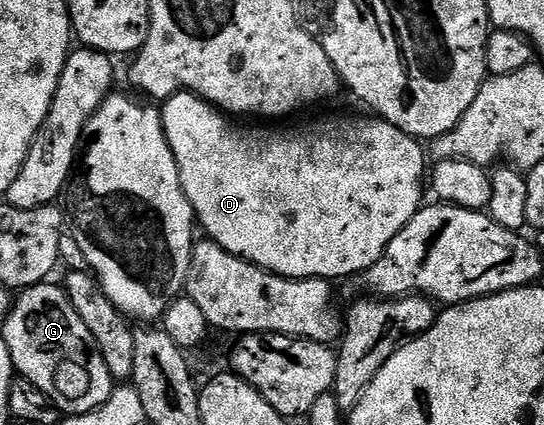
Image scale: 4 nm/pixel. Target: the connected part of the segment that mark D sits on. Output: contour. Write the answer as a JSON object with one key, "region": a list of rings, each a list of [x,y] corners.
{"region":[[[179,93],[173,95],[168,100],[165,100],[161,104],[160,114],[162,116],[162,130],[166,133],[166,140],[168,145],[172,149],[172,153],[176,157],[176,165],[178,166],[178,172],[180,173],[180,181],[182,182],[182,188],[184,193],[188,197],[188,201],[192,205],[197,222],[207,231],[209,238],[213,242],[220,244],[225,251],[238,255],[241,259],[246,259],[249,263],[255,263],[258,267],[263,267],[266,271],[273,271],[276,275],[282,275],[285,279],[328,279],[331,281],[337,281],[341,275],[358,275],[361,276],[372,265],[376,265],[376,261],[380,261],[380,257],[385,255],[388,245],[396,237],[396,233],[400,233],[400,229],[404,229],[404,225],[408,225],[408,221],[412,221],[412,217],[423,206],[424,200],[422,200],[422,183],[424,187],[424,180],[428,175],[428,163],[426,167],[426,159],[428,160],[427,152],[424,150],[423,144],[412,138],[408,133],[404,133],[396,125],[387,123],[385,119],[377,117],[369,117],[370,119],[338,119],[335,123],[318,123],[315,127],[306,127],[303,131],[265,131],[265,126],[254,125],[258,127],[237,127],[237,122],[231,121],[223,112],[219,111],[217,107],[206,102],[204,99],[198,98],[197,95],[191,95],[189,93]]]}

